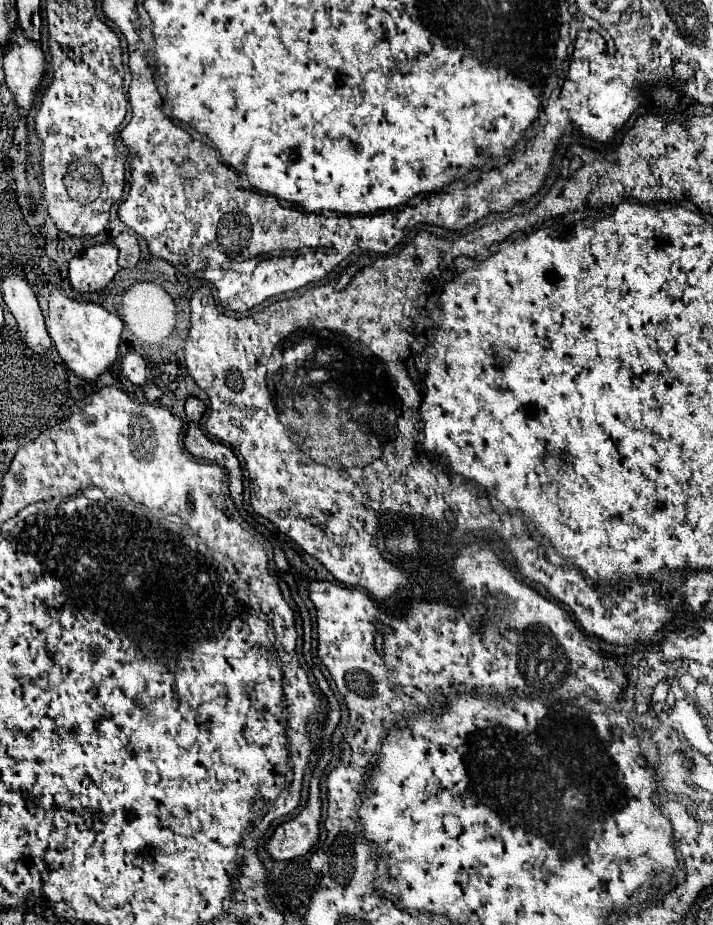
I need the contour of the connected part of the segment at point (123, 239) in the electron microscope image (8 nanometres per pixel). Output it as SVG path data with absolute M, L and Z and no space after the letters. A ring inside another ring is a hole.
M119 234L113 244L119 248L119 266L121 268L133 268L139 262L139 242L133 234Z

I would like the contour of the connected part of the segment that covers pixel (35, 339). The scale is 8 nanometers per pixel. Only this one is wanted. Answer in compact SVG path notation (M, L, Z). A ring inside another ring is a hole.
M13 270L3 278L3 300L19 324L19 334L37 354L51 350L51 338L45 330L43 312L31 284Z

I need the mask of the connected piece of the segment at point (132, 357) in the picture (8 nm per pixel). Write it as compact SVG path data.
M127 352L123 358L121 358L121 368L123 368L123 374L135 384L135 386L143 386L145 384L145 360L139 352Z

